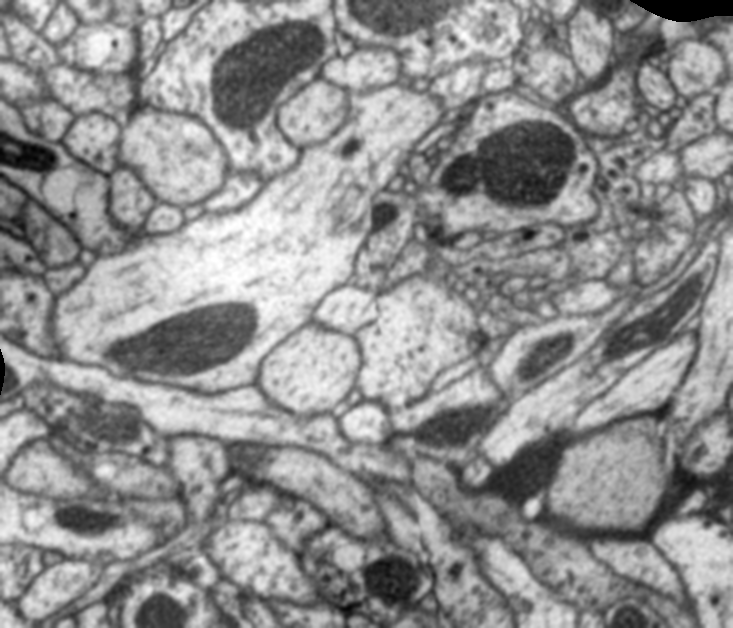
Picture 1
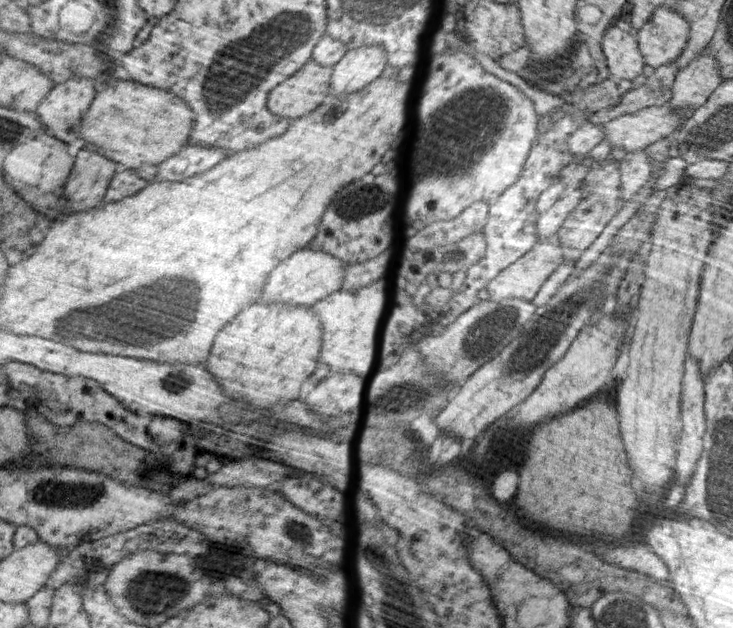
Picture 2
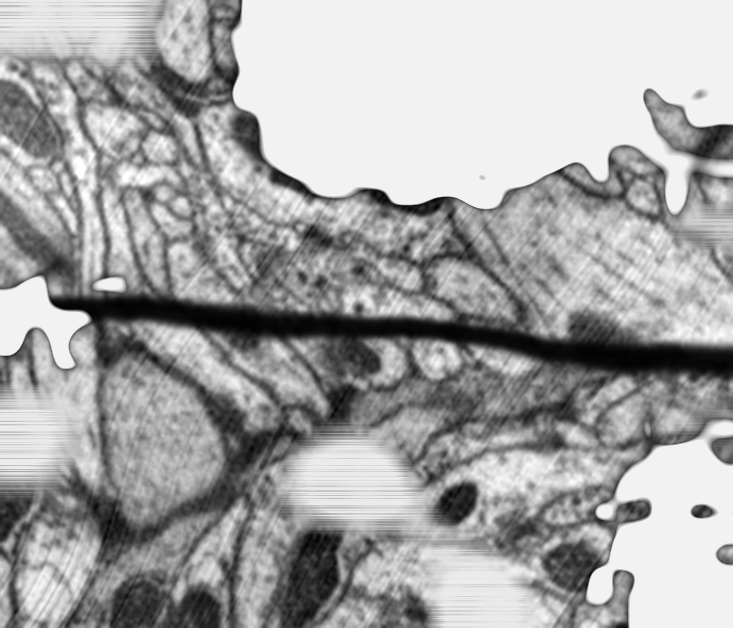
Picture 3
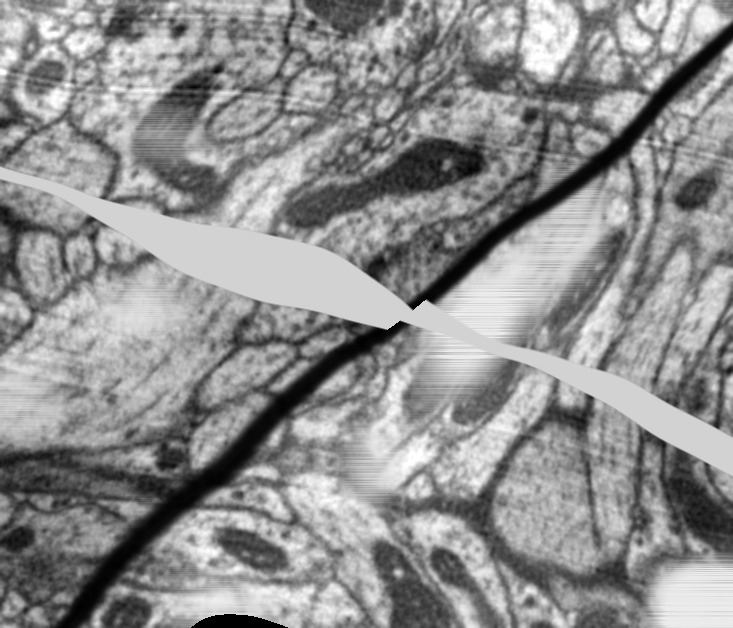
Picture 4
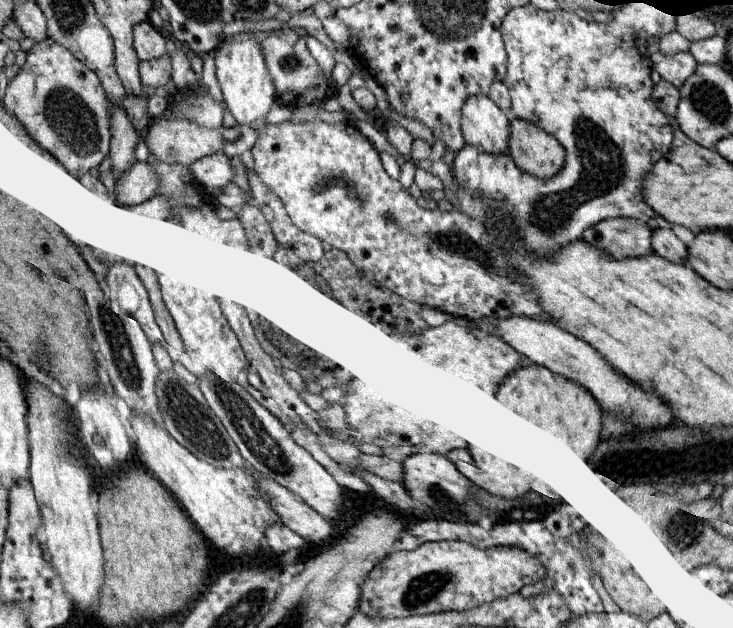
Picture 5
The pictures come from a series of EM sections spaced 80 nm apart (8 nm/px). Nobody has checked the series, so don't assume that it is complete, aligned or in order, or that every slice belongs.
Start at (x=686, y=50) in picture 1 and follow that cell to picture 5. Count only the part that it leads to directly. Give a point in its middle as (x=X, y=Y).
(x=148, y=43)

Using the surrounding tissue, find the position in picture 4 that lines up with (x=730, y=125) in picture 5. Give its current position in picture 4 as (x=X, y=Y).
(x=17, y=106)

